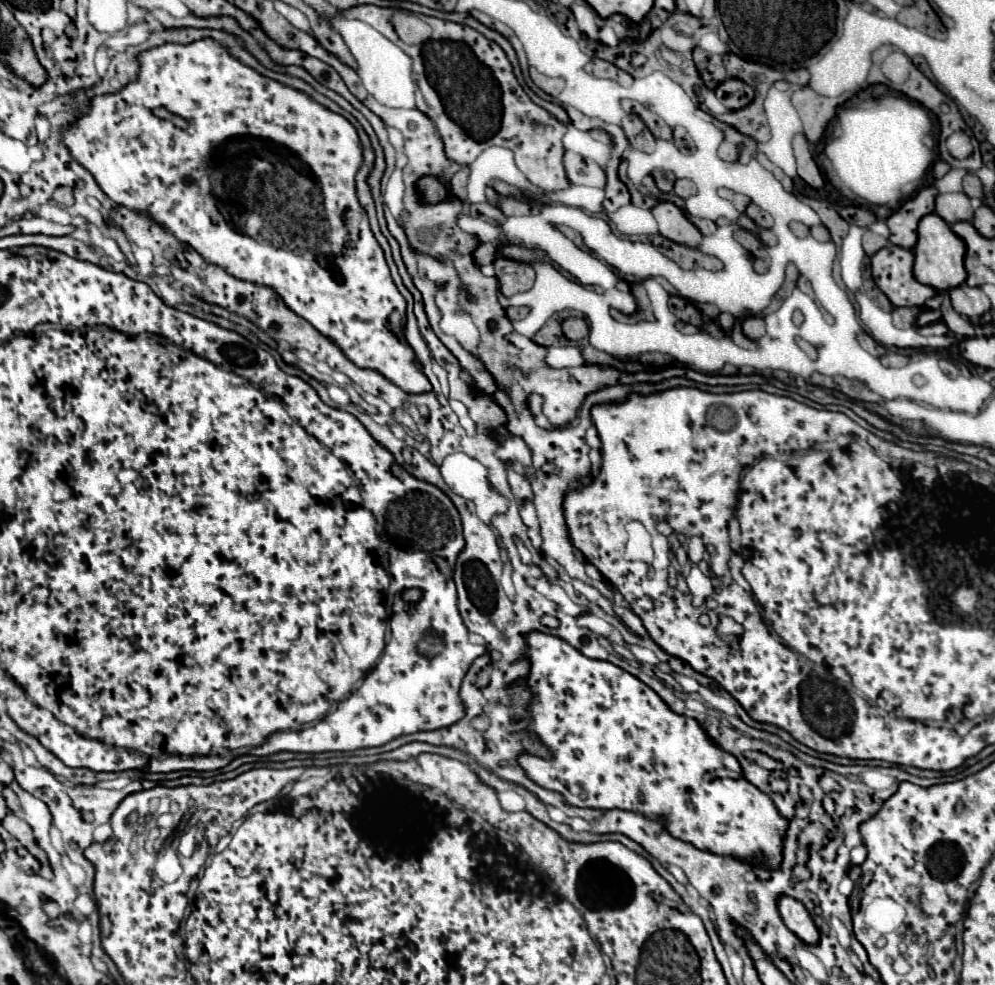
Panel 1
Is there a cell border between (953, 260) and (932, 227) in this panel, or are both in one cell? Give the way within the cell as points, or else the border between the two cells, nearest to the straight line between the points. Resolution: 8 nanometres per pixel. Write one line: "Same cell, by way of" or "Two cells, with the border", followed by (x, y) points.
Same cell, by way of (945, 247)

